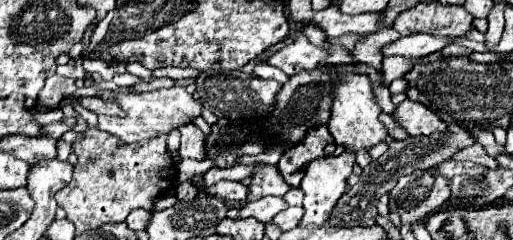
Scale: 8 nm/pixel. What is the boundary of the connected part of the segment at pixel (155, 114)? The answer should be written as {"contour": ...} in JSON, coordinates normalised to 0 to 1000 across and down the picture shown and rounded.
{"contour":[[[355,358],[312,367],[300,383],[281,383],[281,392],[257,392],[257,383],[234,392],[226,375],[191,375],[187,400],[195,400],[199,417],[226,417],[226,433],[234,433],[234,450],[246,467],[246,483],[238,492],[234,483],[191,483],[191,517],[187,517],[191,542],[230,567],[242,600],[288,583],[312,550],[327,558],[335,533],[347,533],[370,508],[374,483],[390,483],[394,467],[394,433],[378,417]]]}

